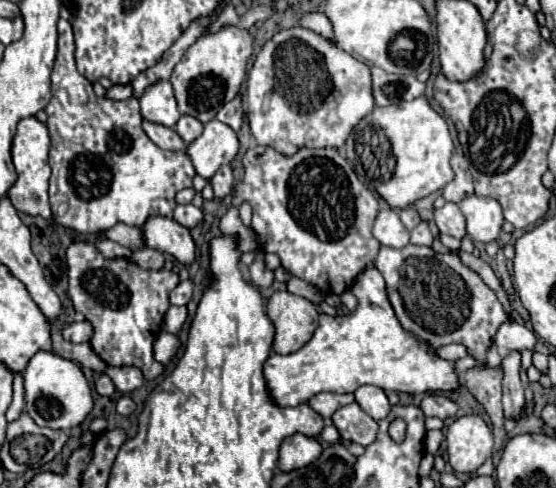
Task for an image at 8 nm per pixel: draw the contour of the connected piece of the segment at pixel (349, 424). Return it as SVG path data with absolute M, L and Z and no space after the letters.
M357 402L339 408L333 414L333 424L345 442L369 446L377 436L377 422L371 416L367 416Z

